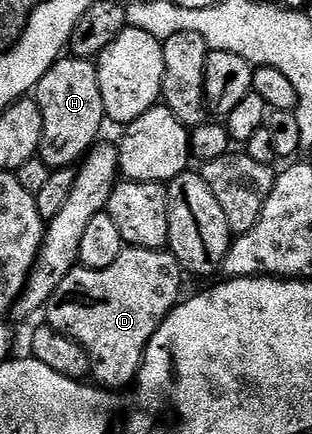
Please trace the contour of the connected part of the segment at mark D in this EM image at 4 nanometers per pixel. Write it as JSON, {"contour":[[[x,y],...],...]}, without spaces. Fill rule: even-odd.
{"contour":[[[128,247],[120,254],[118,261],[114,261],[114,265],[106,265],[106,269],[97,271],[77,265],[50,297],[46,308],[47,326],[78,341],[78,345],[86,349],[92,366],[91,378],[99,386],[117,389],[116,387],[124,387],[127,383],[135,384],[149,341],[164,318],[181,302],[180,275],[182,276],[180,262],[167,249],[151,251],[141,247]]]}

